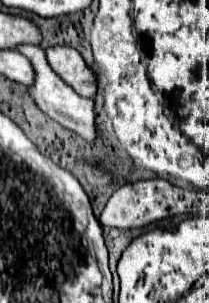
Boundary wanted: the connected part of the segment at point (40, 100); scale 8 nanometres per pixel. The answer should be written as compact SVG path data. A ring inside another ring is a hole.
M22 44L16 48L22 56L26 56L30 60L30 64L34 66L34 82L28 88L30 98L36 102L36 106L48 114L52 120L60 122L64 128L80 134L84 140L94 140L96 132L94 132L94 100L92 98L82 98L80 94L76 94L46 62L44 50L40 46L34 44Z

